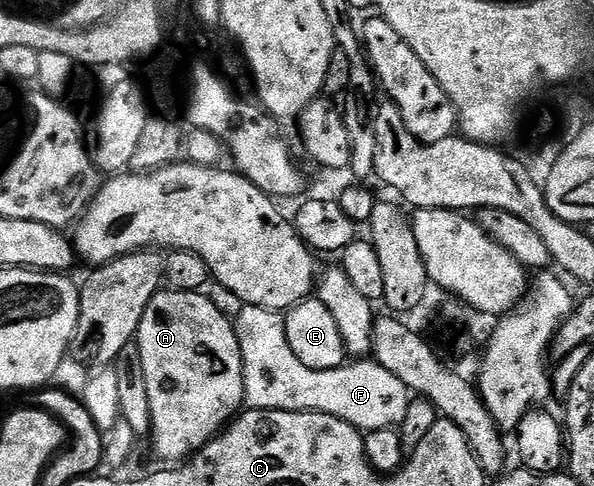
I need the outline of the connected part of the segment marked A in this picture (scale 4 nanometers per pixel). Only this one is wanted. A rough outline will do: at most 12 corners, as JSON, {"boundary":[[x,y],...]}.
{"boundary":[[161,289],[140,348],[152,447],[184,461],[245,406],[233,320]]}

